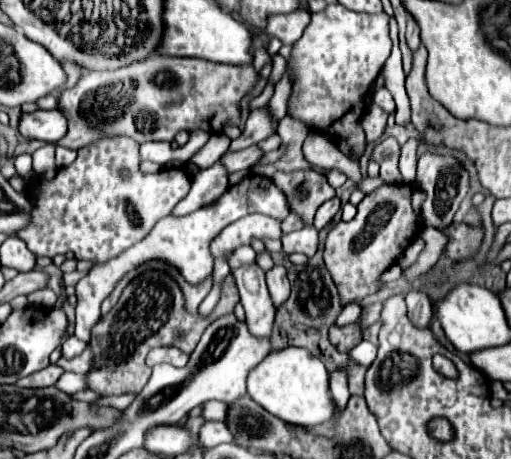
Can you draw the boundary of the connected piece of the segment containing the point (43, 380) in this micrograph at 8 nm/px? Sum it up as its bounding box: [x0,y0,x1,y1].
[16,365,64,389]

